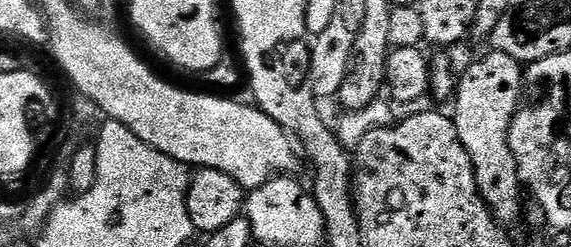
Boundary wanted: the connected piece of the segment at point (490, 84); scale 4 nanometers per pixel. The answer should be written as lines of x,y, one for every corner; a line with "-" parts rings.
493,49
491,53
484,54
481,58
479,55
472,61
470,68
466,68
466,72
459,75
454,95
454,103
456,102
454,121
458,136
472,161
478,192
482,196
482,200
488,205
488,209
496,217
497,222
509,224
508,222
516,222
519,218
521,221
522,218
522,206
520,210
522,183
519,178
518,164
515,163
514,153
510,150
508,133
510,132
512,118
515,117
522,106
520,89
524,90
526,86
525,71
522,69
522,63
514,60
514,56
506,56
498,49

